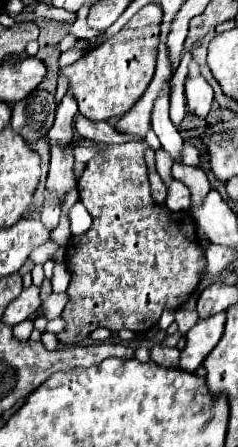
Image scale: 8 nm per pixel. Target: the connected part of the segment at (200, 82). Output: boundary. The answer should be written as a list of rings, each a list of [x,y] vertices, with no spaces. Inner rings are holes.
[[[188,78],[186,80],[186,108],[190,114],[206,118],[212,108],[212,86],[202,78]]]

